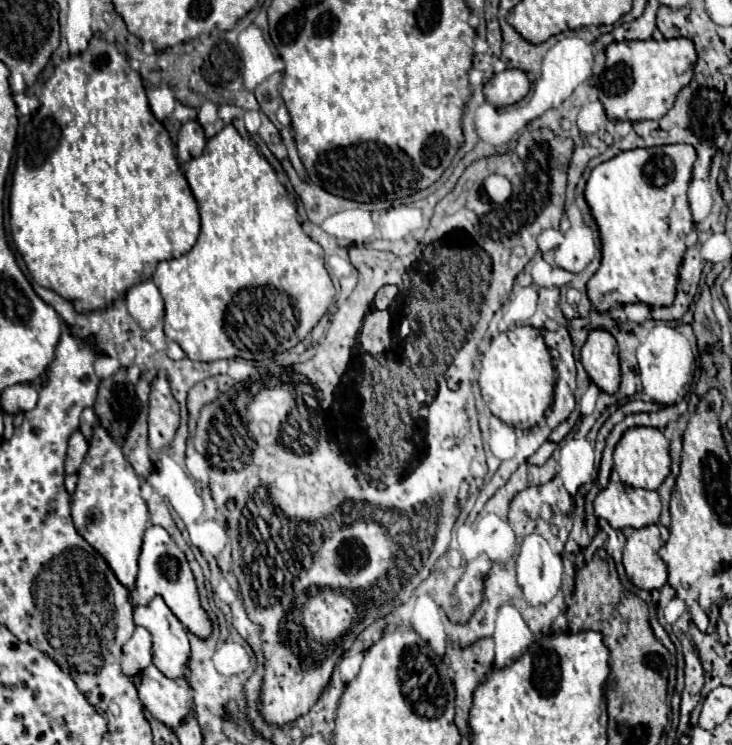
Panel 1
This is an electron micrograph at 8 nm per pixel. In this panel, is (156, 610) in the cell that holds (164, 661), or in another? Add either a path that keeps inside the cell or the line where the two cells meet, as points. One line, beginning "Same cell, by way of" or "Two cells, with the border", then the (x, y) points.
Same cell, by way of (166, 635)

